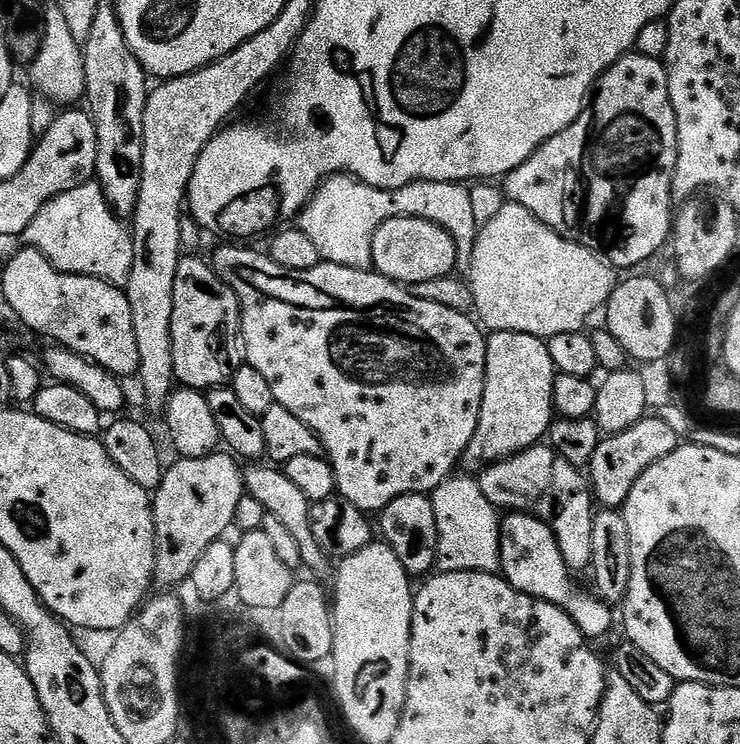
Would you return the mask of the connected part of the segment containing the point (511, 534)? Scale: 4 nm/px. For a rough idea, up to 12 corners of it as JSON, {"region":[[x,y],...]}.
{"region":[[509,511],[502,575],[570,614],[585,638],[611,630],[613,609],[576,592],[548,524]]}

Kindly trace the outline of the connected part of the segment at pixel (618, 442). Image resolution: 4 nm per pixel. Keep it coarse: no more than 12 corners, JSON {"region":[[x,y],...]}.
{"region":[[645,416],[603,437],[588,465],[595,499],[623,507],[634,482],[680,445]]}

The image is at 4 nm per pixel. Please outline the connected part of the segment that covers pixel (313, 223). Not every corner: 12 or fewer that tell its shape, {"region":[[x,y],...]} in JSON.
{"region":[[333,174],[298,227],[326,264],[372,268],[372,236],[417,216],[472,265],[479,232],[463,183],[382,190]]}

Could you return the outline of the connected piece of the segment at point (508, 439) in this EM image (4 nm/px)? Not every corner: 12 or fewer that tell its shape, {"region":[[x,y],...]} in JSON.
{"region":[[487,337],[478,426],[463,467],[537,447],[554,423],[547,343]]}

